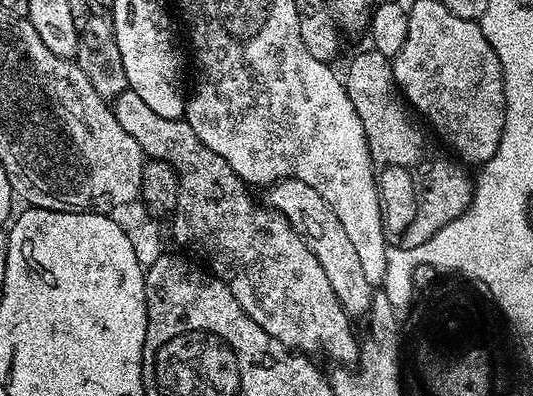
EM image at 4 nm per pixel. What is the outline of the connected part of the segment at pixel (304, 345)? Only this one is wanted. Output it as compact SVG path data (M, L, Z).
M130 90L114 100L113 111L124 130L137 138L144 157L167 162L179 174L179 197L173 211L175 221L171 224L171 232L177 243L192 248L197 255L204 256L211 263L210 271L226 282L245 314L249 314L249 318L253 318L261 330L277 338L277 342L287 348L304 354L323 351L335 366L358 365L361 340L355 337L351 329L352 317L341 306L337 294L333 294L329 277L325 270L321 270L321 262L317 262L303 235L293 230L281 213L262 203L255 204L251 197L252 189L243 183L225 158L213 154L213 150L209 150L209 146L205 146L205 142L193 134L193 126L189 126L186 119L161 118L161 114L149 110L149 106L141 102L140 96Z

